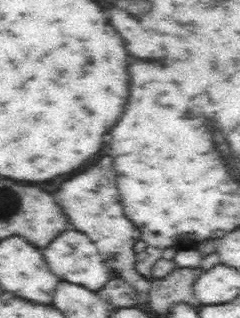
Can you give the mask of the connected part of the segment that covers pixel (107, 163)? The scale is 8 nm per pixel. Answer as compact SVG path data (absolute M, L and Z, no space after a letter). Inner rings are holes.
M101 157L97 159L97 163L99 167L89 167L85 173L79 173L67 183L63 183L53 197L71 221L70 225L75 227L75 231L85 233L92 243L97 245L97 251L109 264L111 271L119 273L119 277L129 282L141 298L146 298L150 282L143 279L134 268L136 253L133 246L141 234L135 235L137 229L133 229L132 223L123 217L121 205L117 203L117 189L113 183L109 185L109 173L117 173L113 161L109 157Z

